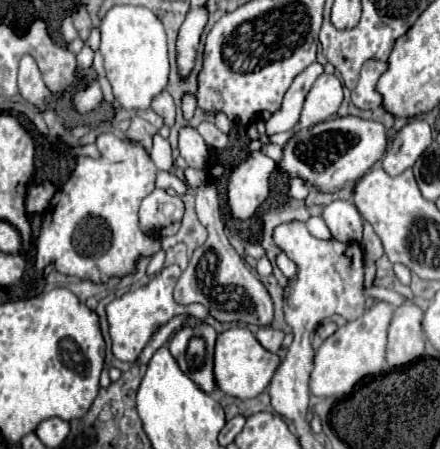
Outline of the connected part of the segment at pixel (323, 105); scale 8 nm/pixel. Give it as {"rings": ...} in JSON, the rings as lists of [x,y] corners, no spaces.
{"rings":[[[321,74],[315,80],[313,88],[309,90],[309,94],[305,98],[299,124],[291,132],[285,134],[287,140],[295,132],[299,132],[303,128],[309,128],[313,124],[319,124],[319,122],[323,122],[323,120],[327,120],[331,116],[335,116],[341,100],[343,100],[343,96],[341,96],[341,82],[339,82],[339,78],[335,74]]]}

